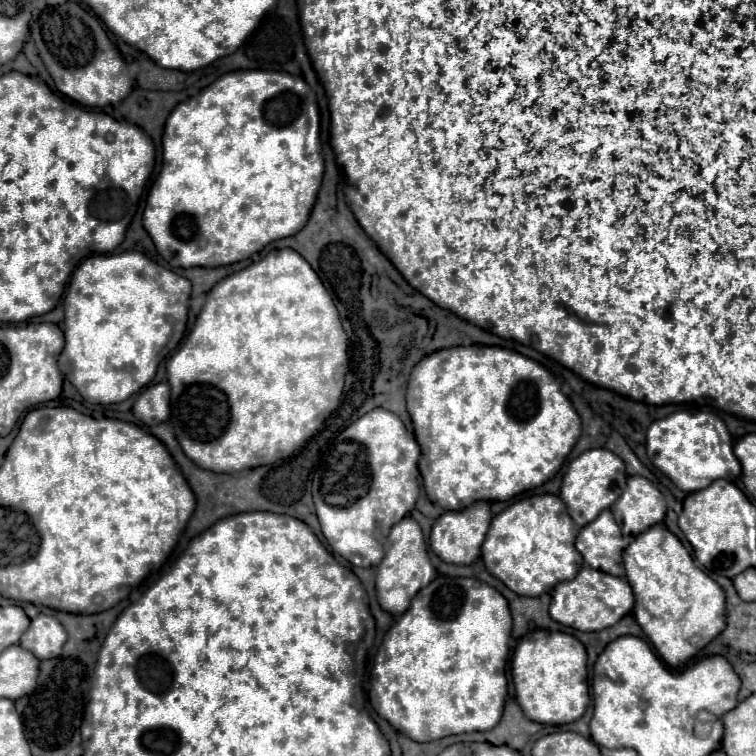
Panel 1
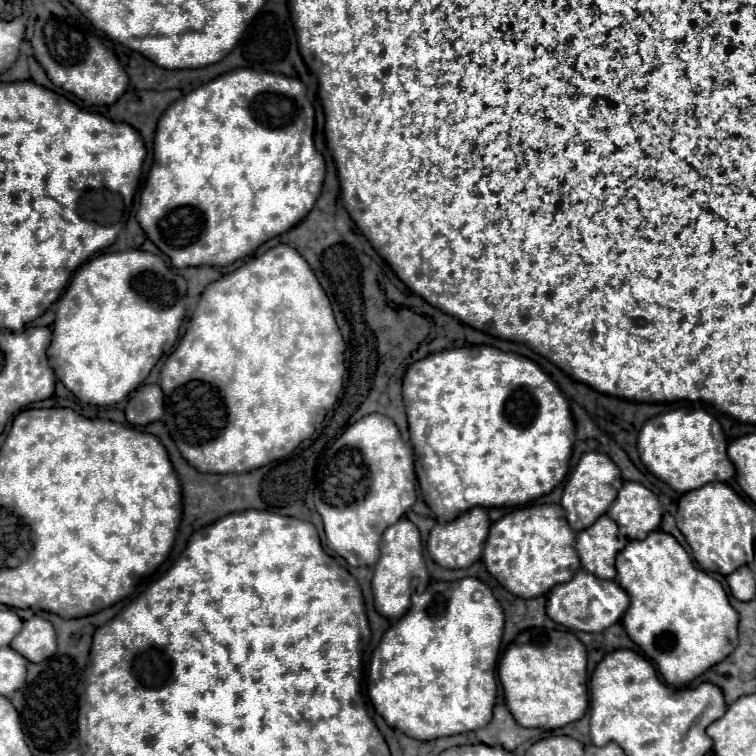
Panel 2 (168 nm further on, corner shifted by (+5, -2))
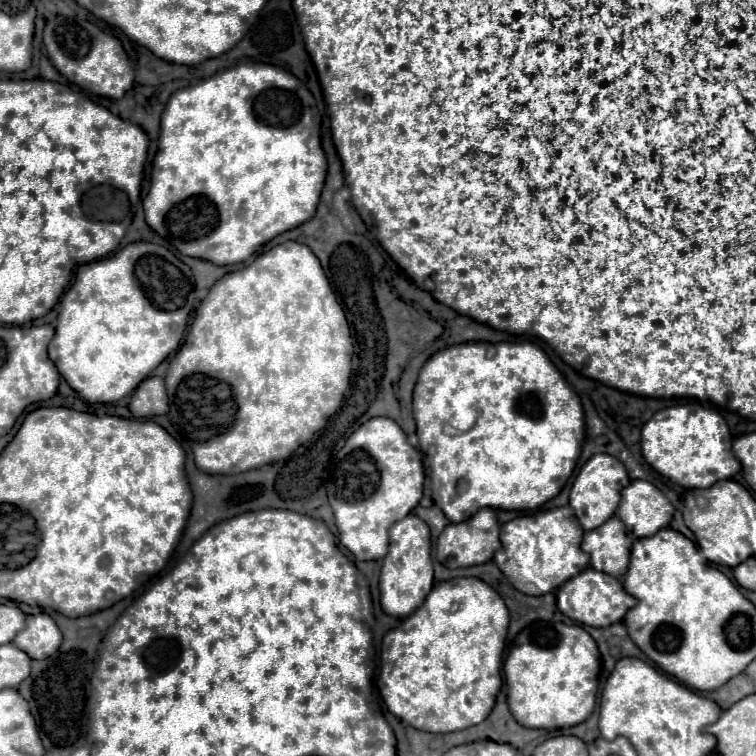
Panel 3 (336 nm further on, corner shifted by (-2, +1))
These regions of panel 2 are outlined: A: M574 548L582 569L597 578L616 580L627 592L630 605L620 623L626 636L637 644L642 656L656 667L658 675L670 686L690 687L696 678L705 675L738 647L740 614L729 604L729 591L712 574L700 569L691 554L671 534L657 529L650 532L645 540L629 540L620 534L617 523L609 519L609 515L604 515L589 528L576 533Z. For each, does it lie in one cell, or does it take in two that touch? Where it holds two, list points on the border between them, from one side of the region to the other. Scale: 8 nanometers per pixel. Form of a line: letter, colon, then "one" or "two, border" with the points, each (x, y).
A: two, border (630, 540), (615, 557), (616, 574), (614, 579)

